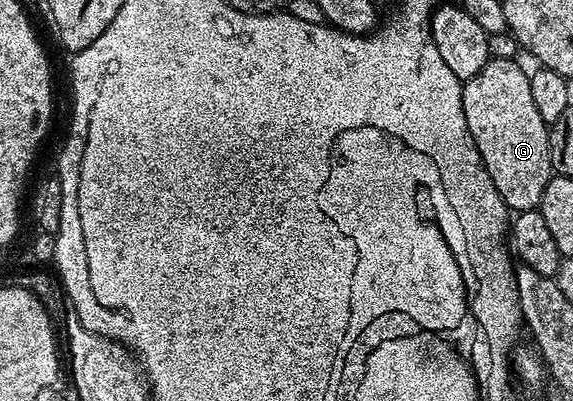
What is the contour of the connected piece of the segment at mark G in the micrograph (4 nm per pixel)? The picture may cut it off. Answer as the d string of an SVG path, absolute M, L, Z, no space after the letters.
M490 58L487 66L483 66L483 70L475 74L475 78L464 81L461 89L463 118L467 118L467 130L471 130L471 138L483 158L487 174L491 174L491 182L495 182L495 190L499 190L505 207L514 213L540 209L543 190L547 190L547 182L554 175L553 163L549 161L550 125L539 118L539 109L531 99L529 72L521 69L517 63L516 59Z

